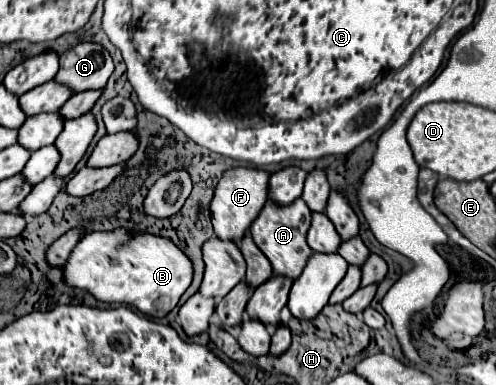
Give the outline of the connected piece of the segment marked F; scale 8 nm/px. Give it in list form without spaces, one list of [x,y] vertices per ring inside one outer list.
[[[237,167],[237,169],[229,169],[223,173],[217,189],[215,189],[215,197],[211,201],[211,217],[213,217],[213,229],[215,235],[221,241],[233,241],[239,243],[245,233],[249,231],[251,223],[255,221],[255,217],[259,215],[259,211],[265,205],[265,197],[267,197],[267,181],[269,181],[269,173],[261,171],[261,169],[247,169],[247,167]]]

